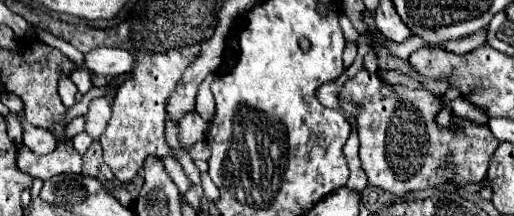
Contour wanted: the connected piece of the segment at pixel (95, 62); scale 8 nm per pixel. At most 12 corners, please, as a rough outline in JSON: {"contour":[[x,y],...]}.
{"contour":[[100,47],[84,61],[96,75],[130,73],[134,57],[124,49]]}

